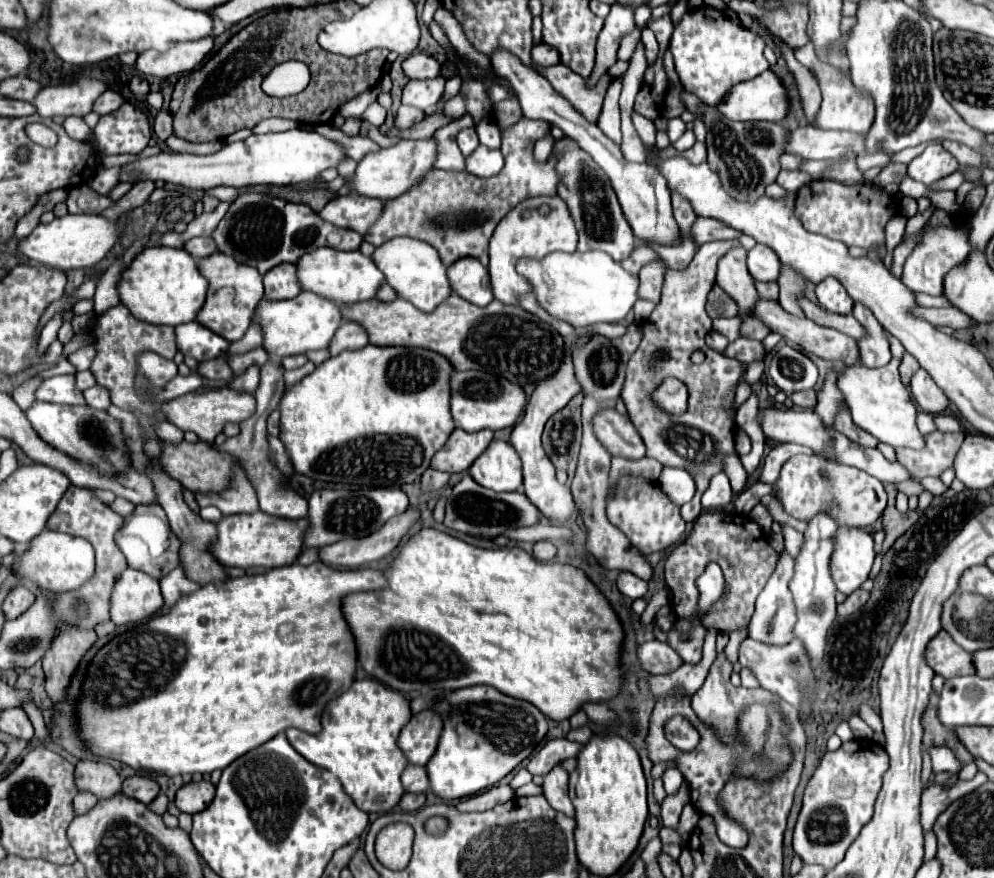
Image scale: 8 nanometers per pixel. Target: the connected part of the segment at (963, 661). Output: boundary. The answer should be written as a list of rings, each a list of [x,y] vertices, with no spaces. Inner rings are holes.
[[[940,631],[938,637],[932,639],[932,645],[928,645],[928,665],[932,665],[932,669],[944,679],[956,675],[976,675],[972,653],[960,649],[946,631]]]

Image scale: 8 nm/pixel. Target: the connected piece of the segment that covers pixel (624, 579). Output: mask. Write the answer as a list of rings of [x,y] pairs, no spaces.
[[[622,571],[622,573],[618,575],[618,579],[616,579],[616,585],[618,585],[620,593],[626,595],[626,597],[630,597],[632,601],[644,597],[646,591],[648,591],[648,583],[642,581],[642,579],[638,579],[638,577],[636,577],[634,573],[630,573],[630,571]]]

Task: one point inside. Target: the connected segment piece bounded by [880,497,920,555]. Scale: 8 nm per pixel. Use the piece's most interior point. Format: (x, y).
(894, 524)

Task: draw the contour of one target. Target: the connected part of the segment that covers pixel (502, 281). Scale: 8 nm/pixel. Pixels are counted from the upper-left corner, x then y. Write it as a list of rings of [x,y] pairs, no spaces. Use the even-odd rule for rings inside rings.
[[[534,197],[532,201],[522,201],[500,221],[496,227],[496,233],[490,241],[490,283],[494,291],[494,299],[498,299],[504,305],[518,305],[518,299],[526,293],[532,293],[532,283],[526,277],[520,277],[516,271],[516,263],[522,257],[528,259],[544,259],[552,251],[566,251],[574,253],[578,243],[578,233],[574,227],[574,221],[568,213],[568,207],[560,197]],[[548,207],[552,209],[548,215],[540,215],[538,209]]]

